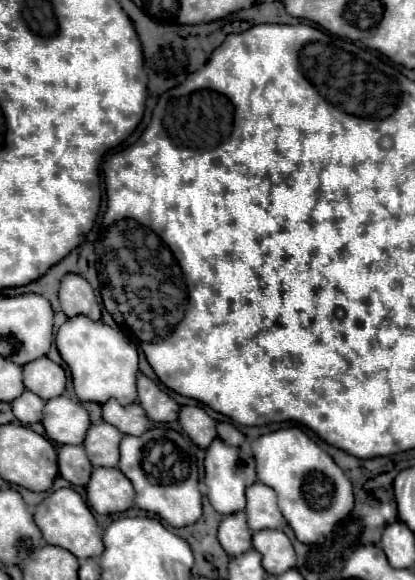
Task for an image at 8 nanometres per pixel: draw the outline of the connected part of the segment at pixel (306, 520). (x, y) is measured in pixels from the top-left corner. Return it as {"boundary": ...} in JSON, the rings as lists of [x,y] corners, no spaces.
{"boundary":[[[282,428],[252,442],[258,480],[278,494],[278,506],[300,542],[322,542],[338,518],[354,506],[350,480],[340,466],[300,428]]]}

